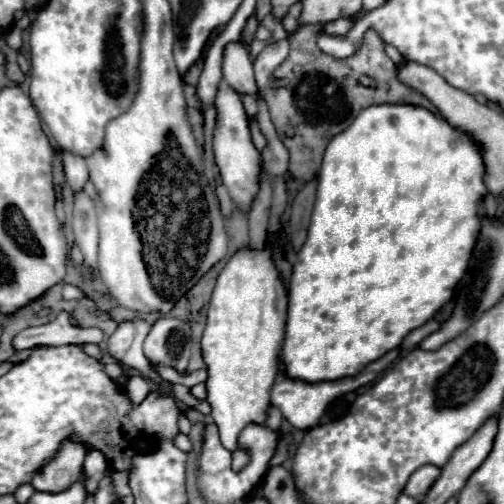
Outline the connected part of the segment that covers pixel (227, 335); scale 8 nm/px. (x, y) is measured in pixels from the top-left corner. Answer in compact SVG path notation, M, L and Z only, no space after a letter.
M267 245L263 251L251 251L251 249L239 249L221 275L217 277L217 285L213 289L207 325L201 339L203 359L209 369L207 379L207 401L211 403L213 411L211 417L219 427L221 443L229 451L233 451L233 469L239 471L249 463L249 453L237 449L237 437L241 429L247 423L265 423L267 407L271 405L269 393L271 385L277 379L277 357L281 351L283 335L285 335L285 321L287 321L287 289L281 283L279 271L271 261L271 245Z

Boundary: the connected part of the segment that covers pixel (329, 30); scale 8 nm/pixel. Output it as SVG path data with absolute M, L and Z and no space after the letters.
M341 15L341 17L337 17L337 19L333 19L333 21L329 21L329 23L325 25L325 33L331 35L331 37L343 37L343 35L349 33L349 29L351 29L353 25L355 25L353 17Z

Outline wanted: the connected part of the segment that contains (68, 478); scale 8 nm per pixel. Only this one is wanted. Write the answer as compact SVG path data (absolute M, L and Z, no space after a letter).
M65 441L61 449L31 477L31 485L37 491L59 493L65 491L73 481L77 481L81 473L81 465L85 459L85 445L77 441Z

